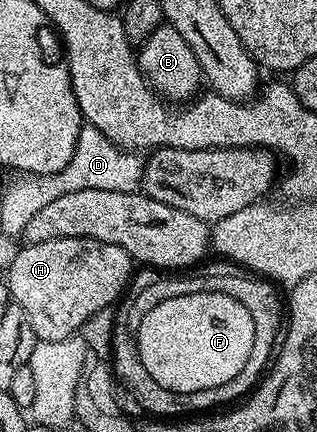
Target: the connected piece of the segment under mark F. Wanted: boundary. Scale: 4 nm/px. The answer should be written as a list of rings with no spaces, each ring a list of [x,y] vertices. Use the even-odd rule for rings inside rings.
[[[195,292],[167,299],[155,306],[154,310],[146,312],[135,328],[136,349],[142,358],[142,366],[146,366],[146,374],[150,374],[158,386],[166,386],[166,390],[171,392],[210,390],[230,382],[230,378],[246,366],[250,350],[254,350],[254,318],[250,318],[250,310],[246,310],[238,298],[221,292]]]

